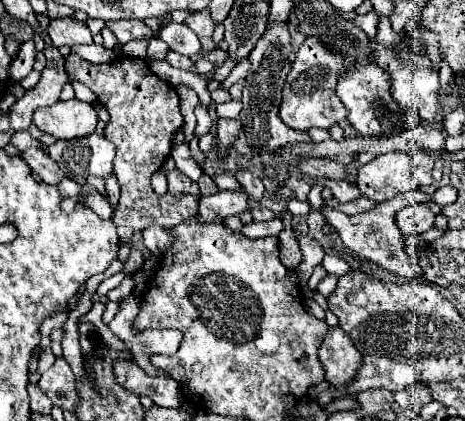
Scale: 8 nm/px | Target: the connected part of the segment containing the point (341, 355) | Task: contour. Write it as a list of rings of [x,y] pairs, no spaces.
[[[329,328],[319,346],[319,360],[325,368],[325,380],[331,386],[345,386],[355,376],[355,368],[359,368],[361,354],[353,346],[349,334],[345,330]]]

